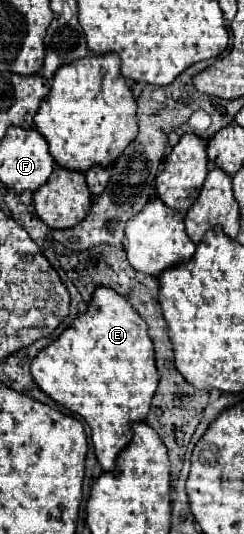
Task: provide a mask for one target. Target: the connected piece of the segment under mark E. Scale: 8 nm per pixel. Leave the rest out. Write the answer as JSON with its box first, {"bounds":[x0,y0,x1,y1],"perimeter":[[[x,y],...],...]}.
{"bounds":[31,287,159,471],"perimeter":[[[95,287],[85,313],[79,313],[73,323],[51,345],[41,349],[31,361],[31,375],[41,391],[53,401],[65,405],[69,411],[79,413],[93,433],[93,447],[97,461],[105,471],[115,467],[115,457],[131,441],[131,423],[143,421],[151,407],[151,397],[157,389],[159,375],[155,369],[155,351],[147,335],[147,325],[139,313],[113,289]]]}

